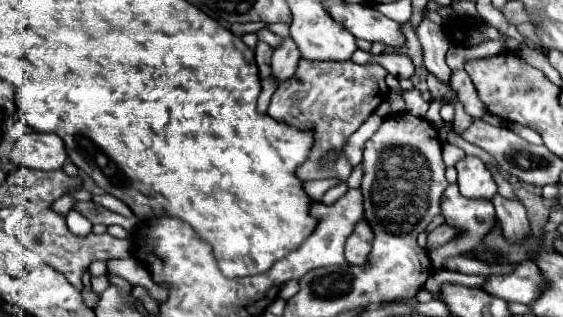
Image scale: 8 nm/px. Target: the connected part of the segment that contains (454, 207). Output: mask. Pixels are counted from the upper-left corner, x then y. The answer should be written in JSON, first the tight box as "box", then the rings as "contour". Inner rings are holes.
{"box":[429,185,495,267],"contour":[[[449,185],[449,187],[445,189],[443,199],[441,199],[441,209],[443,209],[441,213],[445,215],[445,223],[447,223],[447,225],[453,225],[453,227],[459,227],[459,229],[461,229],[461,235],[459,235],[459,239],[455,239],[453,243],[447,243],[447,245],[443,245],[443,247],[439,247],[439,249],[431,249],[431,251],[429,251],[429,257],[431,257],[431,261],[433,261],[435,267],[441,267],[443,261],[445,261],[447,257],[451,257],[451,255],[461,255],[461,253],[471,251],[471,249],[475,249],[477,245],[481,245],[483,239],[485,239],[485,235],[487,235],[487,233],[493,229],[493,225],[495,225],[495,209],[493,209],[493,203],[491,203],[489,199],[465,199],[465,197],[459,193],[457,185]]]}

